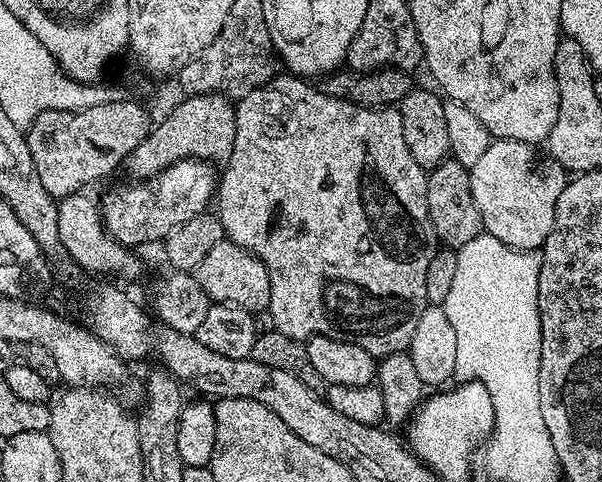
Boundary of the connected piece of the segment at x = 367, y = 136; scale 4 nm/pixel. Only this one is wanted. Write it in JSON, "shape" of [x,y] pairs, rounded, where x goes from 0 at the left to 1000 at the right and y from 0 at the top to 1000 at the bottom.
{"shape":[[[457,158],[450,168],[434,183],[427,183],[420,191],[414,191],[404,203],[395,205],[390,220],[392,241],[392,280],[387,282],[385,320],[380,322],[367,353],[367,367],[360,378],[360,427],[364,419],[364,436],[360,434],[360,450],[370,469],[372,488],[382,500],[390,502],[400,515],[407,515],[414,525],[422,527],[432,544],[440,548],[444,558],[444,577],[440,593],[450,600],[450,668],[449,674],[455,683],[463,685],[473,697],[482,701],[493,701],[508,705],[513,701],[565,701],[568,710],[585,710],[600,722],[606,722],[606,730],[613,730],[621,743],[631,747],[653,732],[666,732],[678,724],[683,712],[683,699],[688,685],[699,676],[704,666],[703,641],[713,635],[709,622],[709,608],[706,606],[706,562],[713,558],[713,539],[716,537],[719,519],[718,512],[706,512],[703,527],[663,527],[663,519],[656,519],[656,502],[709,502],[709,494],[724,494],[723,477],[716,471],[716,459],[709,446],[709,363],[711,355],[701,353],[693,340],[693,332],[686,332],[686,315],[679,315],[679,299],[673,299],[673,274],[661,259],[666,253],[666,241],[661,226],[656,224],[631,224],[628,228],[615,228],[611,220],[595,220],[591,212],[580,212],[575,203],[555,203],[545,195],[537,193],[528,176],[518,174],[515,168],[505,166],[497,158],[475,158],[477,162],[465,162]]]}

